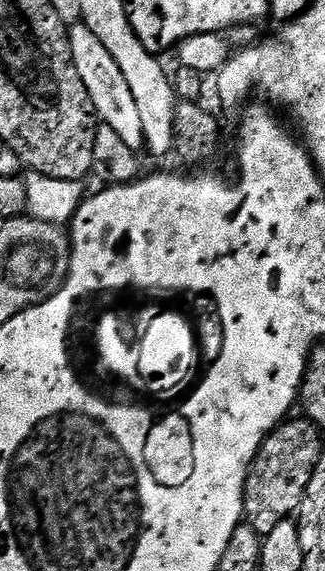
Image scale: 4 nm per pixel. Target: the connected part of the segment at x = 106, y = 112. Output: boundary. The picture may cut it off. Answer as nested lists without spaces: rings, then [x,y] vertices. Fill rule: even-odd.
[[[79,23],[70,29],[70,46],[72,59],[76,63],[76,71],[80,71],[80,79],[84,79],[84,87],[88,87],[88,95],[94,104],[94,111],[101,124],[112,127],[128,147],[138,151],[147,144],[144,119],[140,115],[140,107],[136,107],[136,99],[132,95],[132,87],[128,87],[128,79],[124,79],[124,71],[120,71],[120,63],[112,59],[105,49],[104,43],[92,35],[85,23]]]

